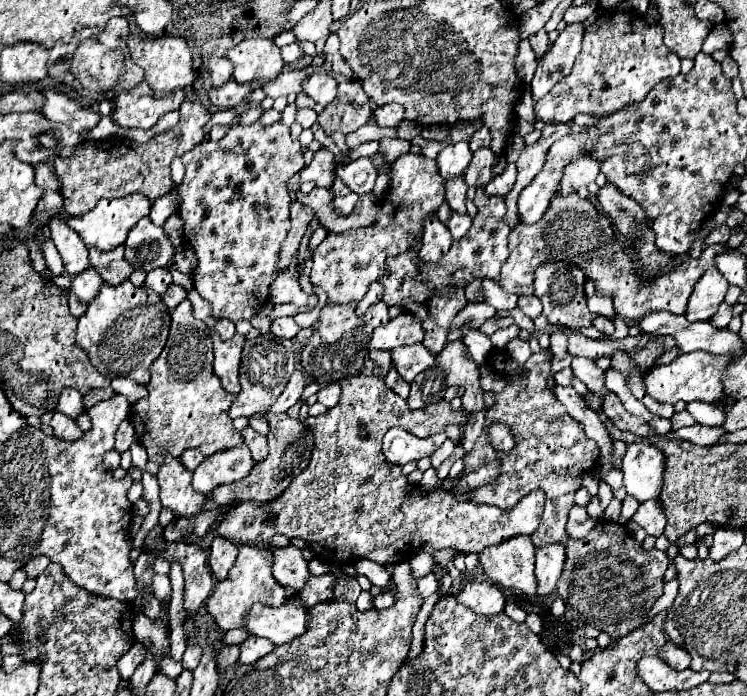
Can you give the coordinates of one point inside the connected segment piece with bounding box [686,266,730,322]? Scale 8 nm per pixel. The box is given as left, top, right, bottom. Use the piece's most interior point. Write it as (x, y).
(709, 291)

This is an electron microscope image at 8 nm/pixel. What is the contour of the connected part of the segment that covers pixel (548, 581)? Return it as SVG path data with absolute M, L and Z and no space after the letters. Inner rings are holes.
M560 542L536 550L536 578L540 596L548 596L556 590L556 582L562 574L564 560L566 560L566 548Z

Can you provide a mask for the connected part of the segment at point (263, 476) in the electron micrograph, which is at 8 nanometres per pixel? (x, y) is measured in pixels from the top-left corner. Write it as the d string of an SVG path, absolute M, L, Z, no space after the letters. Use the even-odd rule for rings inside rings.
M270 412L266 416L266 420L270 424L270 432L268 432L270 454L262 462L258 462L246 478L236 480L232 484L216 486L212 490L212 498L210 498L214 506L226 506L230 502L246 502L246 500L262 504L262 502L274 500L276 496L280 496L286 490L292 476L296 476L298 472L302 472L308 466L310 452L314 448L314 436L308 430L308 426L304 426L298 418L290 418L286 412L282 412L282 414Z

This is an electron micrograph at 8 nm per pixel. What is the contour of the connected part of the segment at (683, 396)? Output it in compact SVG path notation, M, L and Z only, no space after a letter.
M690 352L690 354L680 354L676 360L670 364L654 366L644 372L642 382L646 386L646 394L654 398L656 402L662 404L676 404L678 400L682 402L692 402L692 400L702 400L702 402L712 402L722 396L722 370L730 360L724 360L720 356L712 356L708 352Z

